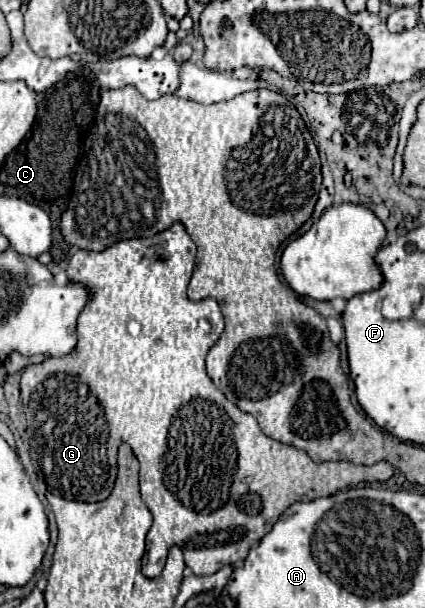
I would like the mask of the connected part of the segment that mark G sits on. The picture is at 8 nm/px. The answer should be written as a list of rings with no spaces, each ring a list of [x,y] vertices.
[[[173,224],[171,228],[167,228],[165,232],[155,234],[153,238],[123,240],[123,242],[113,244],[111,248],[107,248],[103,252],[77,250],[73,254],[71,262],[69,262],[67,276],[69,276],[69,280],[85,284],[89,288],[89,292],[91,292],[91,298],[89,298],[87,306],[83,308],[83,312],[77,318],[79,342],[77,342],[77,348],[75,348],[75,358],[73,358],[73,354],[63,356],[59,360],[57,358],[45,358],[45,362],[41,362],[37,366],[27,366],[23,370],[23,374],[21,374],[21,400],[23,400],[23,408],[25,408],[27,438],[29,438],[29,446],[31,446],[33,468],[35,468],[35,474],[45,482],[47,492],[51,492],[53,496],[61,496],[65,500],[77,500],[77,502],[101,502],[101,500],[105,500],[111,494],[115,476],[117,476],[117,448],[121,446],[121,442],[127,442],[133,448],[133,452],[139,458],[140,464],[139,484],[141,497],[143,502],[147,504],[149,512],[153,514],[153,526],[151,526],[149,534],[146,536],[146,550],[141,565],[142,573],[147,578],[151,578],[151,580],[161,574],[161,570],[165,566],[167,552],[169,552],[171,546],[179,546],[185,552],[185,564],[193,570],[193,574],[197,574],[197,576],[215,574],[225,564],[243,562],[247,558],[251,546],[257,544],[271,530],[271,526],[277,522],[277,518],[293,502],[311,502],[315,498],[331,496],[339,488],[355,486],[355,484],[361,484],[361,482],[381,482],[381,480],[389,480],[393,476],[393,470],[391,470],[391,466],[387,462],[377,462],[373,466],[357,466],[353,462],[315,464],[307,456],[307,452],[297,450],[297,448],[287,446],[287,444],[281,444],[281,442],[265,436],[251,414],[241,412],[233,402],[229,402],[225,398],[225,394],[221,390],[215,388],[215,384],[211,382],[211,378],[205,372],[205,356],[207,356],[209,348],[219,340],[219,336],[223,332],[223,314],[221,314],[219,304],[215,300],[211,300],[211,298],[201,300],[201,302],[191,302],[187,298],[187,284],[189,284],[191,274],[193,274],[195,254],[197,254],[195,242],[189,238],[183,224]]]

